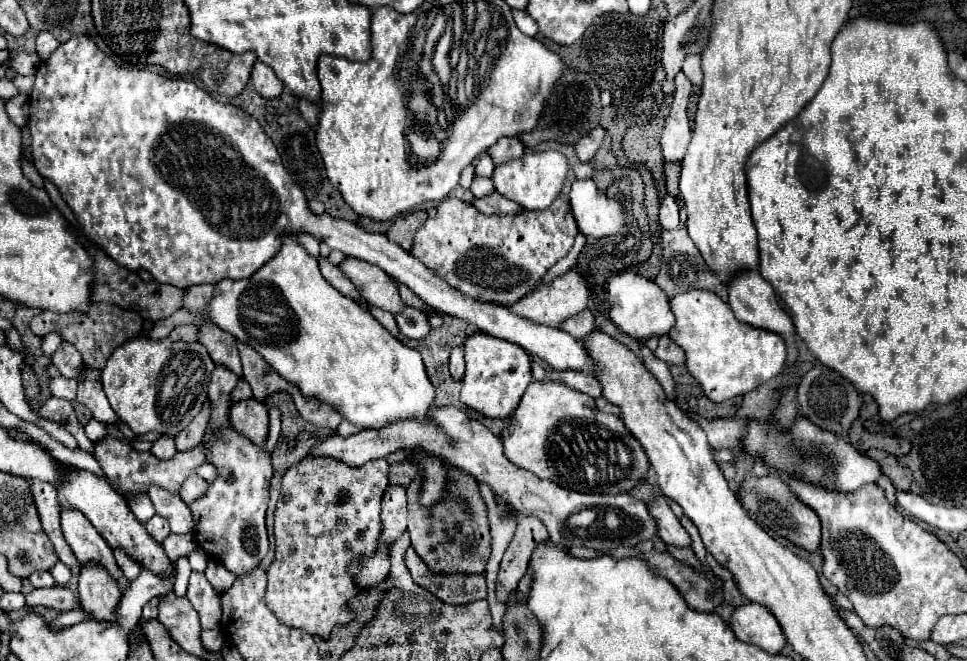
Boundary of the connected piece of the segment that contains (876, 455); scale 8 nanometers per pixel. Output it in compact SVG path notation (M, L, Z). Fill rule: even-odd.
M868 450L866 456L872 458L872 460L876 460L876 462L880 464L882 472L892 480L892 484L894 484L898 490L904 490L904 492L910 490L912 472L910 472L908 468L900 466L892 454L888 454L888 452L884 452L884 450Z

